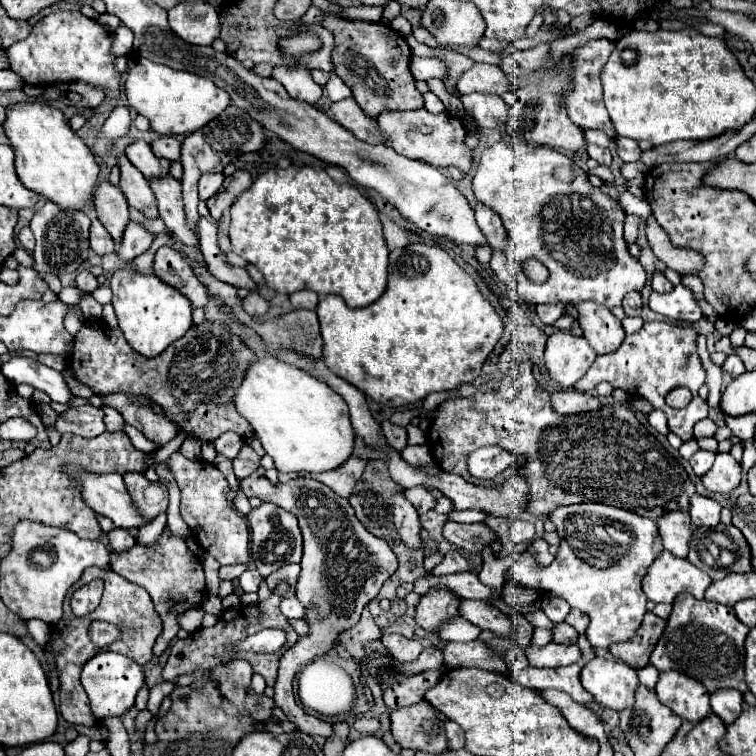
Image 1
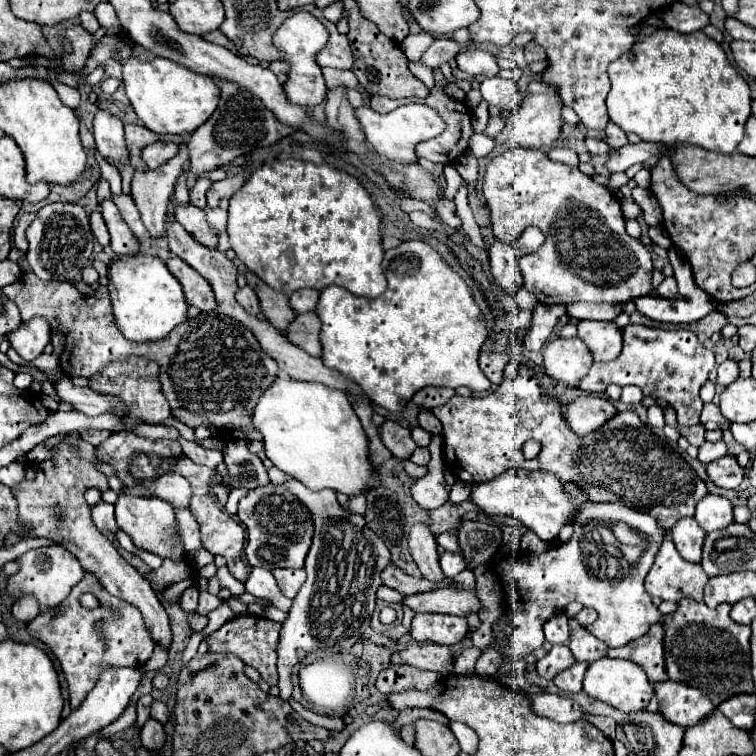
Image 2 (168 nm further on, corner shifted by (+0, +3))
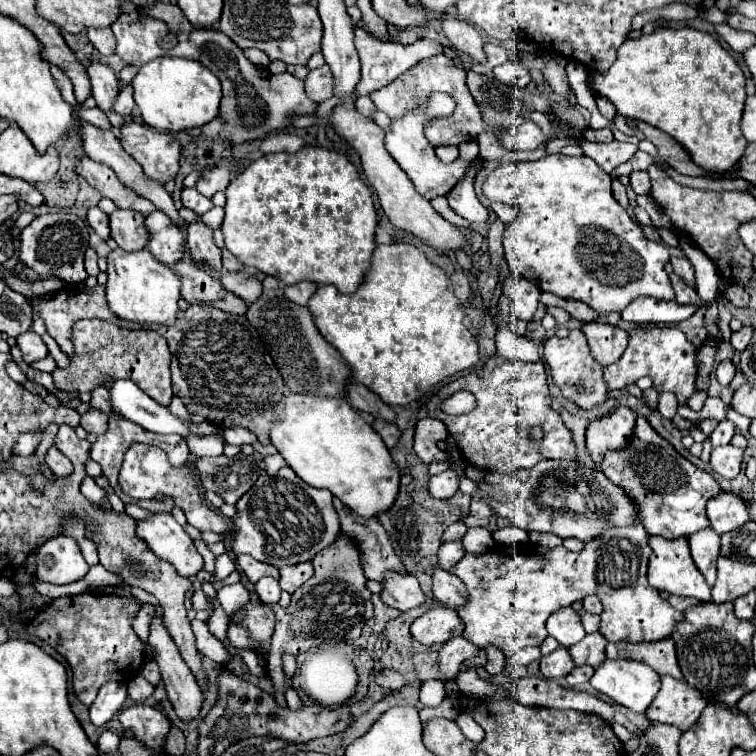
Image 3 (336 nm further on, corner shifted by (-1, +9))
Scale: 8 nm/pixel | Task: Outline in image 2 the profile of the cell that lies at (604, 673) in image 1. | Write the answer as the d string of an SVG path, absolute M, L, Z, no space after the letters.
M603 657L587 667L587 673L583 679L583 691L589 697L603 701L623 713L635 713L645 709L649 699L653 697L653 685L647 681L645 671L637 663L631 663L625 659L609 659L609 657Z

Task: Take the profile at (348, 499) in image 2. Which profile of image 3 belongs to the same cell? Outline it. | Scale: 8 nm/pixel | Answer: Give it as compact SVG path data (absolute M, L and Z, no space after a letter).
M334 499L334 509L340 517L342 533L356 537L356 545L360 545L362 569L368 579L382 581L388 571L406 571L378 519L362 519L340 499Z

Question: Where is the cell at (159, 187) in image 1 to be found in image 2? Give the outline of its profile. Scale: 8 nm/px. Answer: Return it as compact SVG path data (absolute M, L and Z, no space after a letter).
M185 203L185 205L175 205L173 207L173 217L177 223L181 223L191 237L195 237L201 245L205 247L215 247L217 245L217 237L213 235L211 227L205 221L205 211Z

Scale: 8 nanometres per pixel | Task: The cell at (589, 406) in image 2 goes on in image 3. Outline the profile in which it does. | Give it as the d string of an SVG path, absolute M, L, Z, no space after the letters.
M618 407L608 417L588 423L586 445L594 463L600 463L608 451L618 451L628 447L632 441L636 423L636 413L628 407Z

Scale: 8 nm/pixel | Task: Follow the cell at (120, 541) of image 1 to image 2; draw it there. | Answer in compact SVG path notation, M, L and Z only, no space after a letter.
M99 501L93 511L93 523L105 533L105 531L111 531L111 533L117 533L119 531L119 525L115 523L115 515L113 515L113 507L105 501Z

